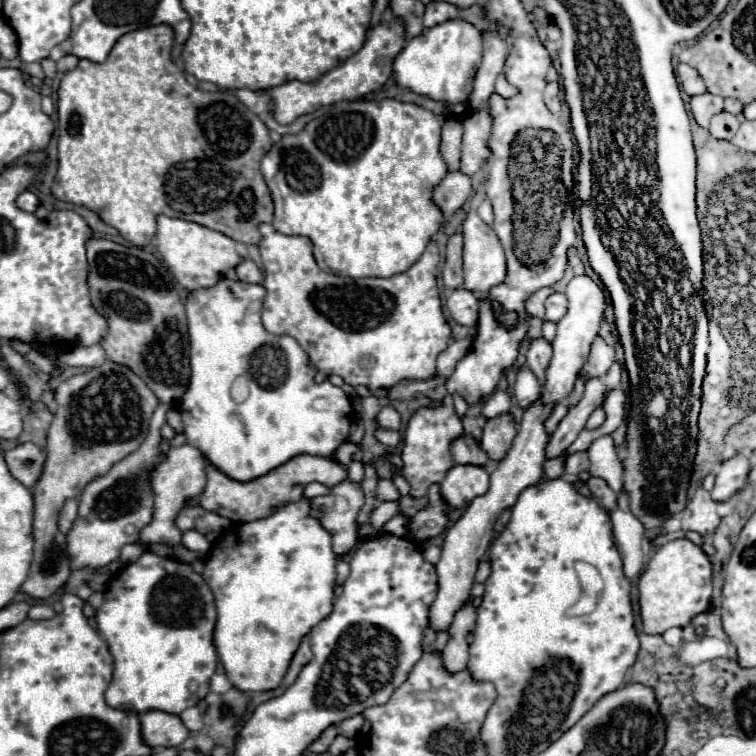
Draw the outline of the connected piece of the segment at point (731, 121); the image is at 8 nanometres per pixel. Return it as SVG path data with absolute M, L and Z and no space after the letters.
M720 111L710 121L710 133L716 139L732 139L732 135L738 131L738 125L740 125L740 121L736 119L736 115L732 115L728 111Z

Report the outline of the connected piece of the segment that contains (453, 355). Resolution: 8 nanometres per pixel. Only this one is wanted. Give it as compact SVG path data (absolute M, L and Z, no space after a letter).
M468 337L452 341L452 343L440 353L440 357L438 357L438 361L436 361L436 373L442 375L442 377L450 377L450 375L454 373L456 363L466 355L468 347L470 347L470 339L468 339Z

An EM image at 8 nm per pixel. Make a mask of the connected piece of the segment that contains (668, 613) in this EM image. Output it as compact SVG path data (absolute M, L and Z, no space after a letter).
M676 539L662 545L646 565L638 581L640 615L644 633L660 635L670 627L686 627L696 615L704 613L712 595L712 565L706 553L688 539Z

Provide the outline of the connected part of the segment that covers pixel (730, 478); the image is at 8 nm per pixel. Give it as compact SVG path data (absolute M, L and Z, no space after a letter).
M736 453L734 457L722 461L722 467L716 475L716 483L712 489L712 499L728 501L734 493L744 489L748 473L750 473L750 461L742 453Z

